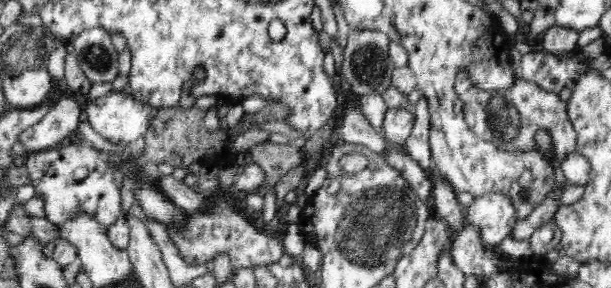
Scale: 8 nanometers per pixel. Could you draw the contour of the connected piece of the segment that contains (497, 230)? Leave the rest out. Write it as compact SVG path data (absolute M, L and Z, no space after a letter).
M484 195L464 211L465 222L479 228L483 244L490 248L500 245L516 225L516 211L507 196Z

